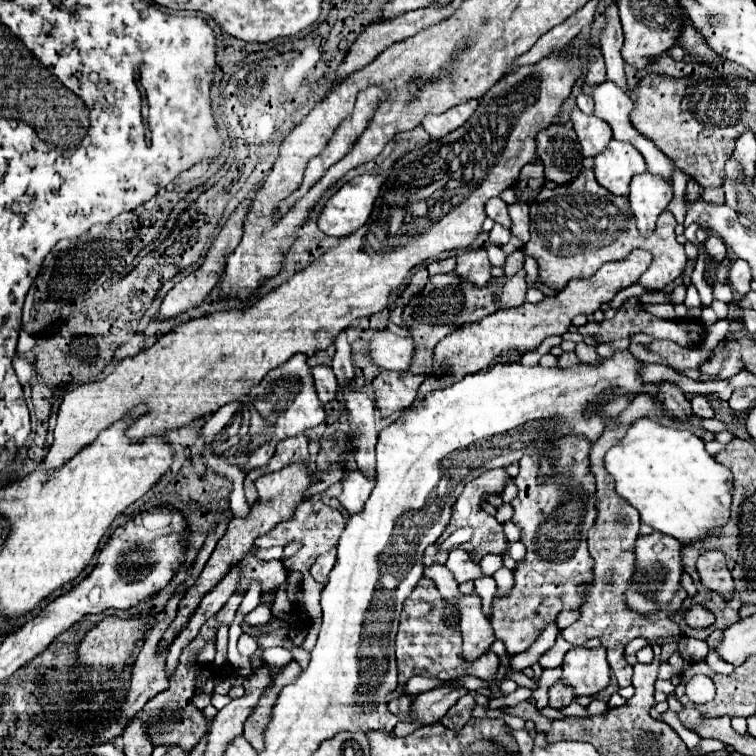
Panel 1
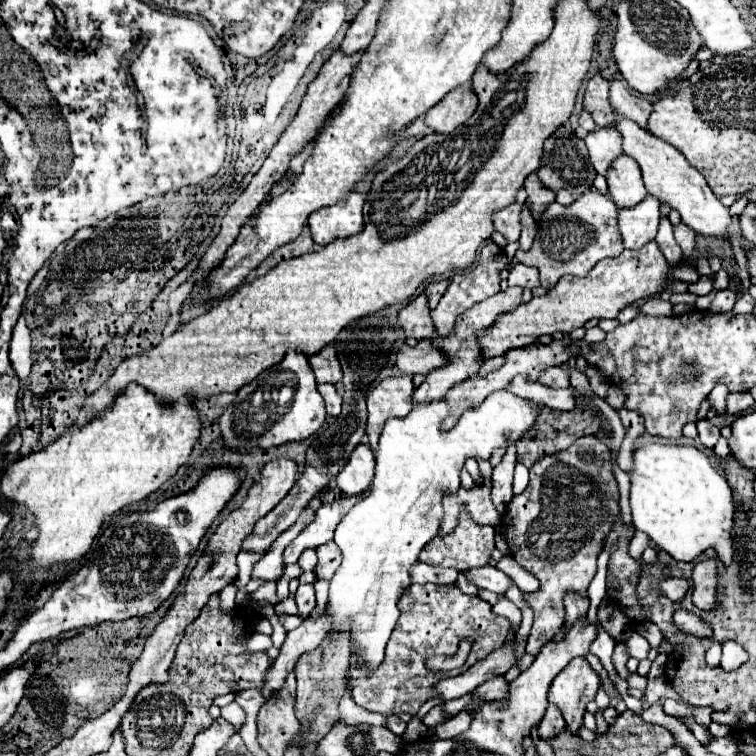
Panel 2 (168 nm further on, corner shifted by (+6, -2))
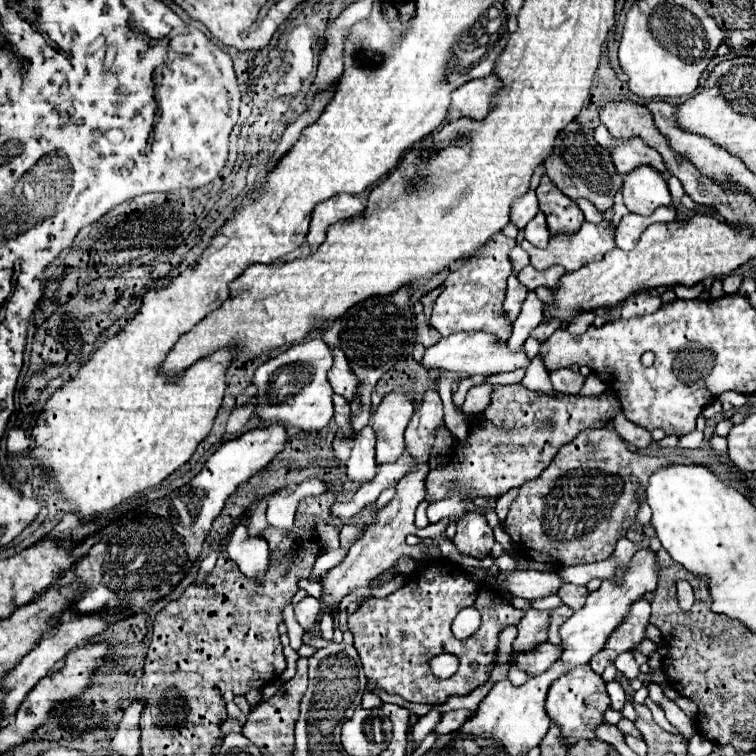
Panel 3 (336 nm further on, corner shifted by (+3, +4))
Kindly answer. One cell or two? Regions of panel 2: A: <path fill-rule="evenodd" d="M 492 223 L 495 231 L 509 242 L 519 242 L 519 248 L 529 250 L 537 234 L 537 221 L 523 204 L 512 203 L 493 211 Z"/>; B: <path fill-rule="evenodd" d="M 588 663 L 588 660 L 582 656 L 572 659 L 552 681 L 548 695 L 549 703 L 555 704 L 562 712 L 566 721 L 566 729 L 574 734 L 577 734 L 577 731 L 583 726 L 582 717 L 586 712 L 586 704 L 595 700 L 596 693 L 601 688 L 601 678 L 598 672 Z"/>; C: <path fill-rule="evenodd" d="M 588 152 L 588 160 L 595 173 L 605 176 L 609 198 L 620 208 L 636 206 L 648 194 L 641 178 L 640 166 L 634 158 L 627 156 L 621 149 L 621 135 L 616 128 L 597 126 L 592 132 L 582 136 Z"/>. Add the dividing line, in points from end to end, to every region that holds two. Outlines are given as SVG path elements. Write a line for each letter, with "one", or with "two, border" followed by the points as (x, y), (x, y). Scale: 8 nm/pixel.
A: two, border (523, 206), (519, 214), (520, 230), (518, 240)
B: one
C: two, border (622, 153), (611, 162), (605, 171), (605, 175)

